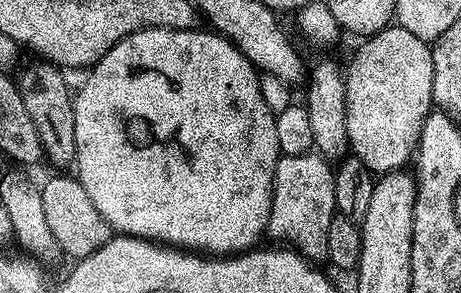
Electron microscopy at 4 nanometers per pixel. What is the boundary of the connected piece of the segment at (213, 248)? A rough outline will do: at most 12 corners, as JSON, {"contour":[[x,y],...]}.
{"contour":[[215,31],[122,38],[74,96],[113,233],[227,258],[279,162]]}

